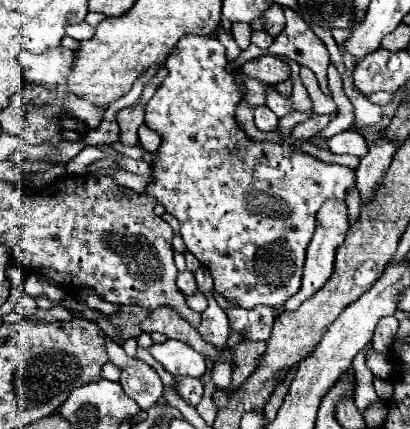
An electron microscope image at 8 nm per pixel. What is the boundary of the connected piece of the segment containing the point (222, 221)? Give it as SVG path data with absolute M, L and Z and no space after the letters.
M184 35L178 45L174 47L174 51L168 55L166 59L166 69L168 69L168 77L164 79L164 83L160 85L160 89L154 93L154 97L148 101L146 105L146 119L144 123L154 129L156 133L162 135L162 145L156 151L156 159L152 163L152 175L154 175L154 183L146 189L148 195L152 195L162 207L166 207L166 211L176 217L180 221L180 235L188 247L188 251L204 265L208 267L212 279L214 279L214 291L220 293L222 297L230 299L230 303L244 307L244 309L252 309L256 305L268 305L268 307L276 307L276 305L284 305L292 295L296 295L301 286L301 279L304 267L304 255L306 255L306 247L310 243L310 237L314 233L314 225L316 225L316 211L322 207L322 203L326 199L340 199L344 201L348 189L352 189L356 185L356 177L354 171L342 165L330 165L330 163L322 163L316 157L300 151L300 149L292 149L294 145L290 143L274 143L274 141L254 141L250 139L236 123L236 105L242 99L242 89L236 83L234 75L228 71L228 59L226 59L226 49L224 45L216 39L216 37L202 37L202 35Z

